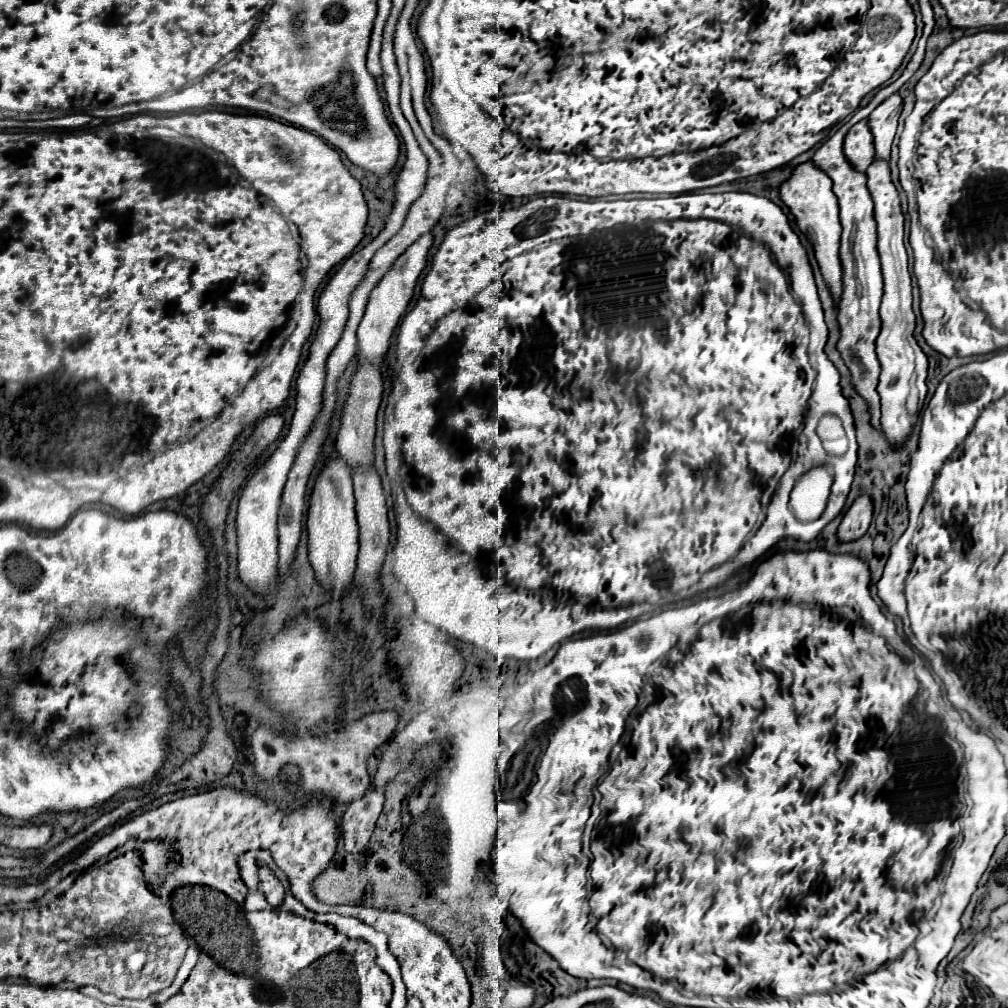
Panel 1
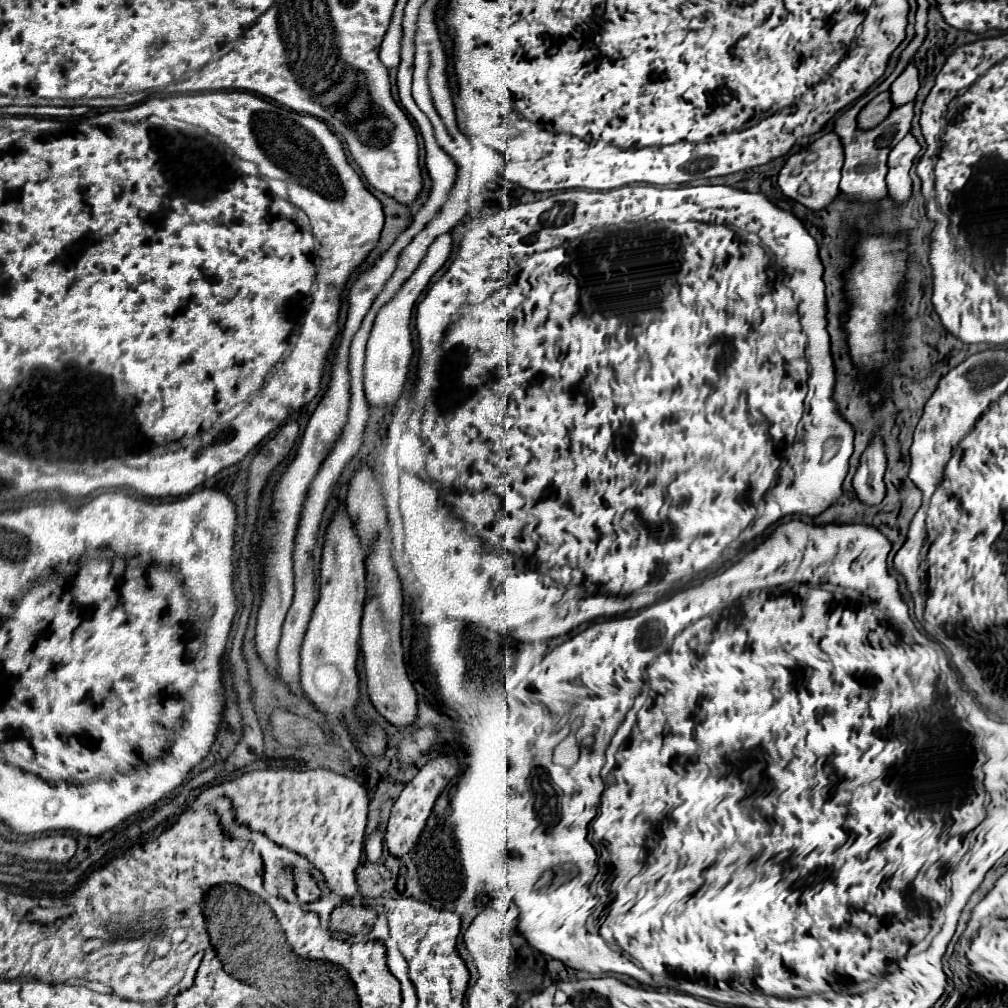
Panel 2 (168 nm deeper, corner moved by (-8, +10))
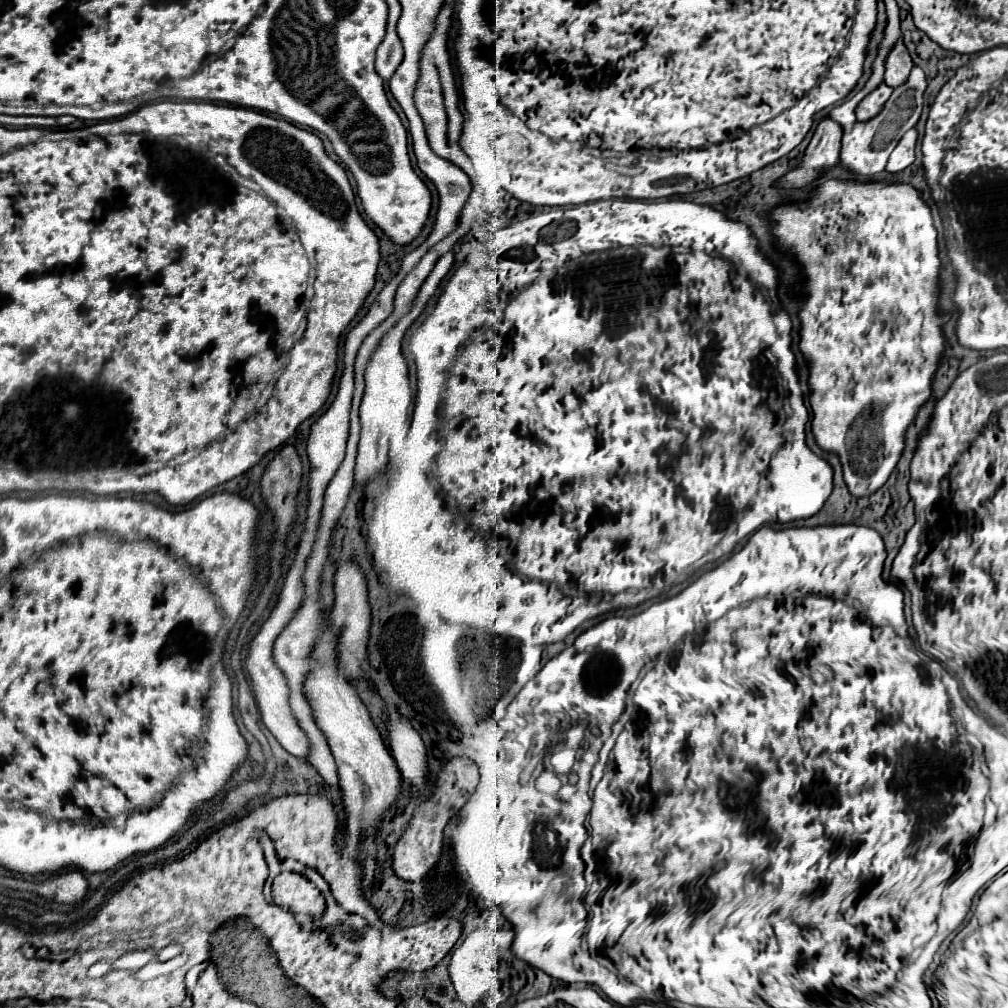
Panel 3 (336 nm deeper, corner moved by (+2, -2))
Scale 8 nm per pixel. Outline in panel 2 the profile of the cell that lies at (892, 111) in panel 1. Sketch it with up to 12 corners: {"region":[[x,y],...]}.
{"region":[[914,60],[892,82],[892,102],[898,106],[916,98],[920,88]]}

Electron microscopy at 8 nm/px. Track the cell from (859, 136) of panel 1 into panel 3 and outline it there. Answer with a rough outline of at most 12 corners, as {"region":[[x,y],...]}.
{"region":[[884,84],[860,102],[860,122],[878,116],[892,90]]}

